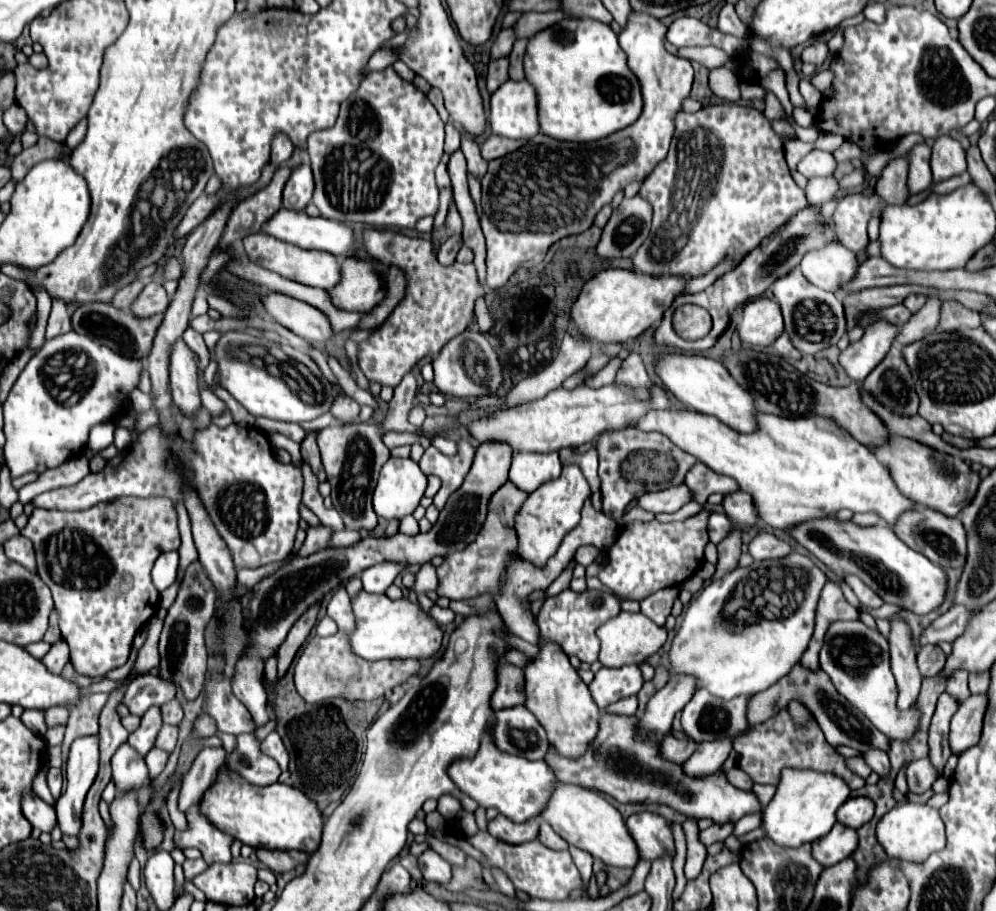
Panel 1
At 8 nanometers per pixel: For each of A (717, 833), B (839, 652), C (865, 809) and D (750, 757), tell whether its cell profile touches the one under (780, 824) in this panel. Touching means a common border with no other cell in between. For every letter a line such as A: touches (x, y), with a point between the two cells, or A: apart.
A: apart
B: apart
C: touches (839, 807)
D: touches (817, 771)

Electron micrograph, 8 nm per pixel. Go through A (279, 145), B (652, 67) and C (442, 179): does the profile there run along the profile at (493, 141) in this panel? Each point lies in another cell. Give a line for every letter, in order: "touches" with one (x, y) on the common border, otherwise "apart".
A: apart
B: touches (508, 152)
C: apart

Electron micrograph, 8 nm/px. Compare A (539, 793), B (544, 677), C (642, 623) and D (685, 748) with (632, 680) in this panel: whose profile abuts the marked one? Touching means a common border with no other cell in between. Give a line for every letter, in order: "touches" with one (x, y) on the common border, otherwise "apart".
A: apart
B: touches (593, 699)
C: touches (620, 666)
D: apart

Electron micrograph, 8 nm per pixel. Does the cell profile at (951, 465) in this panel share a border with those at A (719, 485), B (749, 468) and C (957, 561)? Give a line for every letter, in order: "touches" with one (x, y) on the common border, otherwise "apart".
A: apart
B: touches (892, 478)
C: touches (937, 510)

